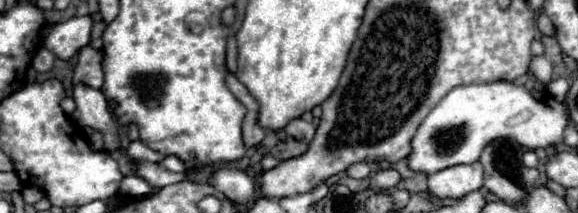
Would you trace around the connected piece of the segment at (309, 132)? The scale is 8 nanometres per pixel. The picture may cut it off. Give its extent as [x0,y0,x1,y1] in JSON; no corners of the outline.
[284,119,316,143]

